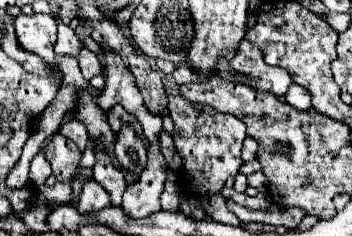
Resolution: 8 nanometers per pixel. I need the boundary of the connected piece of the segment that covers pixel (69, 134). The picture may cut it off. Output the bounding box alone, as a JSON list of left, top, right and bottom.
[59,121,89,151]

